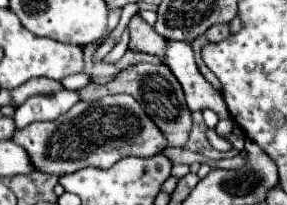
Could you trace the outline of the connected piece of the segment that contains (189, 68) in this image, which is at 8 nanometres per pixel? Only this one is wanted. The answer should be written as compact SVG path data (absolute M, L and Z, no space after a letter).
M167 40L165 46L165 62L183 86L187 106L191 112L195 110L205 110L211 108L217 112L219 118L229 118L225 100L221 92L217 92L199 72L193 56L193 48L189 42L177 42L177 40Z

